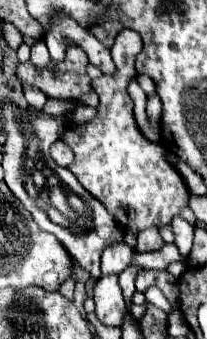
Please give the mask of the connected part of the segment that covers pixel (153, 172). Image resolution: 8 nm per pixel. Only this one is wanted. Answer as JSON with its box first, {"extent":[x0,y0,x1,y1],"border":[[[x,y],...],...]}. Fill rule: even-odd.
{"extent":[61,30,189,230],"border":[[[121,30],[111,46],[111,56],[117,66],[115,76],[101,76],[91,82],[93,90],[99,94],[97,118],[83,126],[69,126],[61,140],[69,144],[75,152],[75,162],[69,170],[75,174],[79,184],[95,196],[109,214],[127,230],[145,230],[149,226],[169,224],[183,206],[187,206],[189,190],[183,178],[167,162],[167,152],[163,146],[147,142],[137,130],[133,118],[133,100],[127,94],[127,82],[135,76],[135,56],[141,52],[143,42],[135,30]]]}

